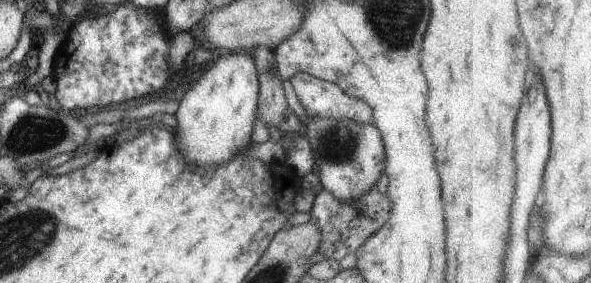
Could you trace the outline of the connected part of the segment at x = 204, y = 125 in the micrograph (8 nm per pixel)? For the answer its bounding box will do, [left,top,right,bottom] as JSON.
[173,52,258,167]

